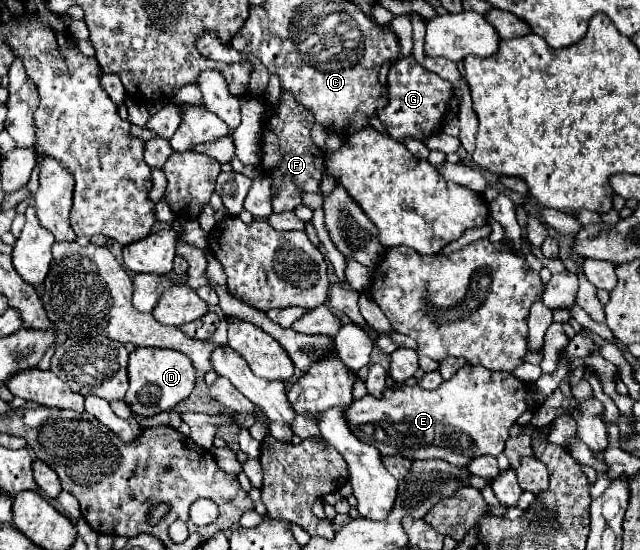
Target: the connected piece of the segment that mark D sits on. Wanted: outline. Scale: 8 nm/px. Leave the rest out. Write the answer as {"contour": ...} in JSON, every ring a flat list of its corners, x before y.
{"contour":[[137,347,129,355,129,391,125,395,125,403,139,417,155,417,163,411,171,411,177,403,185,401,195,387,195,369,191,361,179,353,169,349,143,349]]}

